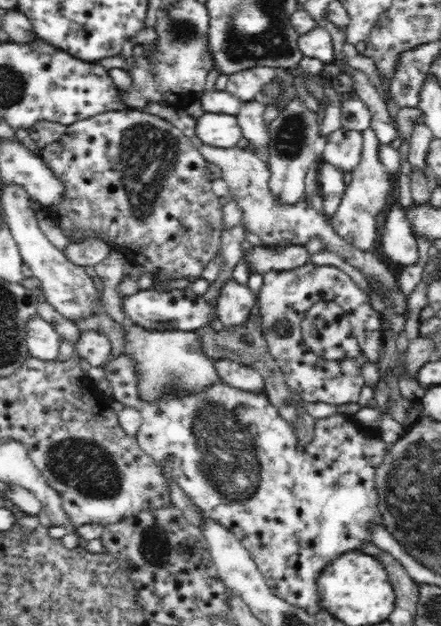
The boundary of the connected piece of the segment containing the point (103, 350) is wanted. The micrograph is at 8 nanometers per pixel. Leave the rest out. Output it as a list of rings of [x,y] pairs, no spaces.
[[[79,330],[72,340],[74,354],[91,366],[104,366],[110,360],[111,344],[102,331]]]

